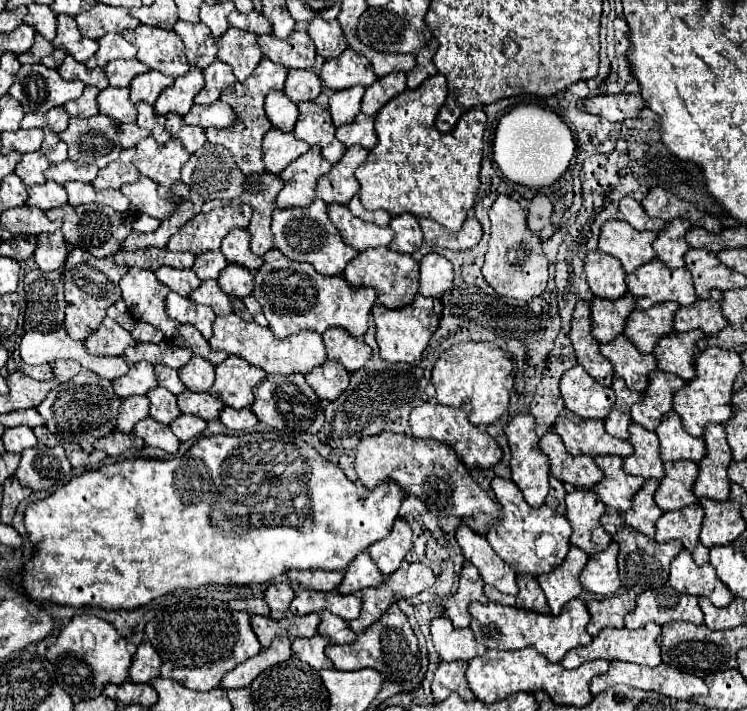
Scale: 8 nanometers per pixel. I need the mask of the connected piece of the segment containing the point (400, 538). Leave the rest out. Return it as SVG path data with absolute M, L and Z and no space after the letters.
M397 518L393 522L389 536L369 546L369 556L375 560L375 564L383 574L391 574L401 566L409 550L411 550L411 526L407 524L407 520Z

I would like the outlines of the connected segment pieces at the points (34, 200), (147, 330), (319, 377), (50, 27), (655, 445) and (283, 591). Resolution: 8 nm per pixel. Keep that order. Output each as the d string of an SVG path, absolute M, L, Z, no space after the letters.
M45 182L45 184L35 184L29 186L29 198L27 206L37 206L41 210L51 210L57 206L67 204L67 192L63 186L55 182Z
M137 322L135 328L131 330L131 336L137 340L137 342L153 342L153 344L159 344L163 340L163 332L157 330L155 326L151 324L145 324L145 322Z
M323 362L319 368L311 370L307 376L309 386L315 390L315 394L321 400L335 400L347 386L349 386L349 374L339 362Z
M29 4L27 8L29 12L23 18L23 22L33 26L35 32L43 34L43 38L51 42L55 38L55 28L57 28L57 16L53 14L53 10L43 4Z
M639 424L629 426L629 442L633 446L633 454L623 458L623 470L633 476L657 478L665 476L663 460L659 458L659 438L655 432L645 430Z
M269 584L269 588L265 590L265 600L271 608L271 618L273 620L281 620L287 616L289 604L295 598L295 592L289 584Z

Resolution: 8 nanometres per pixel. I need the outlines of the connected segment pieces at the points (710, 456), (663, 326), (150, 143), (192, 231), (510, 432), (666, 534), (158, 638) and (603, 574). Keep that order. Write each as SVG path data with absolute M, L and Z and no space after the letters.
M707 424L703 434L707 454L699 462L699 476L693 484L693 494L697 498L725 500L729 496L727 466L731 462L731 448L725 440L725 430L721 424Z
M663 302L647 310L633 310L631 318L627 318L623 334L639 352L651 354L655 342L673 330L673 314L677 312L677 308L677 302Z
M151 136L141 140L135 146L133 164L141 172L141 176L151 178L159 184L159 192L171 198L171 184L175 184L181 176L181 168L187 162L189 154L183 150L181 142L169 140L165 146L159 146Z
M223 206L207 214L197 214L167 242L167 250L203 254L219 250L221 240L235 228L247 228L251 220L251 206Z
M517 414L503 428L503 432L511 448L511 472L513 472L511 478L523 492L527 504L539 508L549 492L549 458L539 450L539 436L535 434L535 418L531 418L531 414Z
M699 504L687 506L675 512L665 512L655 522L655 540L667 542L667 540L681 540L687 550L691 550L695 562L699 566L709 562L709 548L705 548L699 542L701 532L701 520L703 520L703 508Z
M217 584L191 590L187 600L167 606L151 622L147 622L145 634L163 660L163 678L177 680L193 690L211 690L219 686L221 678L231 668L259 654L261 644L251 630L249 614L227 606L225 592L231 590L231 586Z
M613 540L607 550L589 556L587 566L579 574L581 586L599 596L613 596L621 586L617 574L617 552L619 544Z

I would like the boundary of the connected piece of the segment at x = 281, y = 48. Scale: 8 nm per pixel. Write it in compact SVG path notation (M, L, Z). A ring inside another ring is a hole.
M293 30L289 38L279 40L273 34L257 38L263 56L287 68L311 68L315 62L315 46L305 32Z

